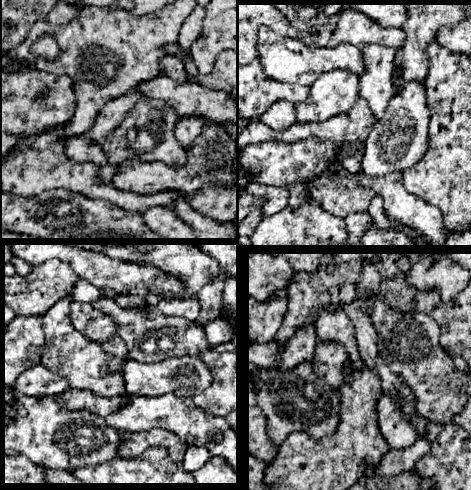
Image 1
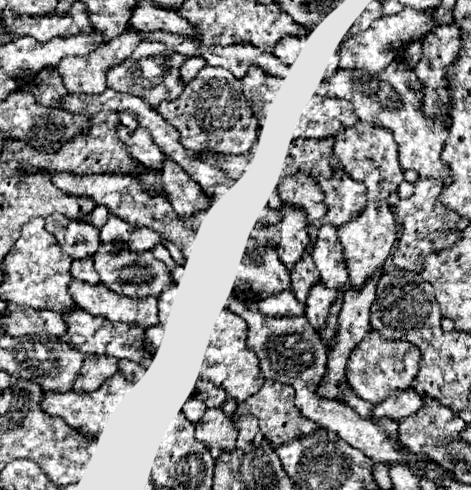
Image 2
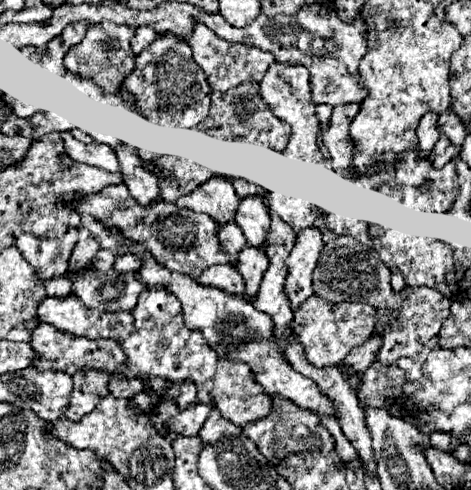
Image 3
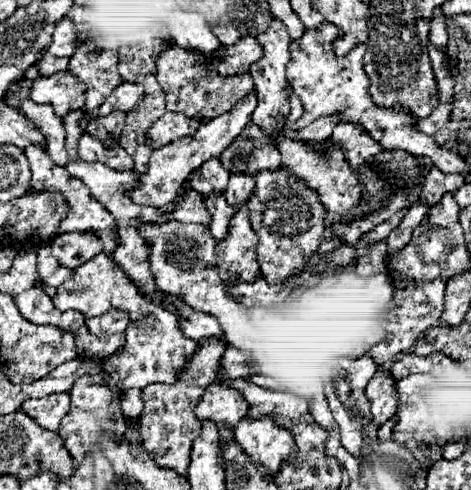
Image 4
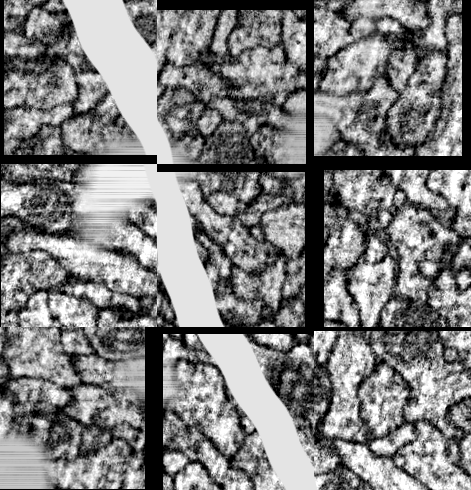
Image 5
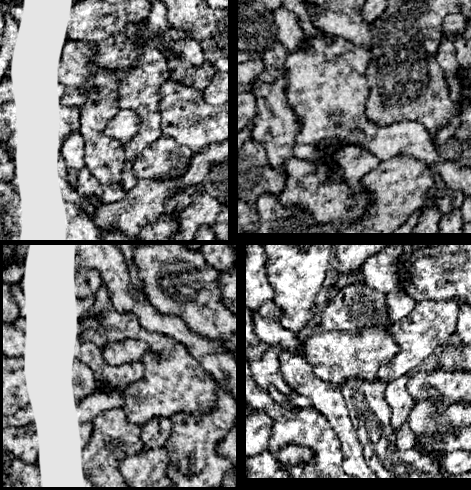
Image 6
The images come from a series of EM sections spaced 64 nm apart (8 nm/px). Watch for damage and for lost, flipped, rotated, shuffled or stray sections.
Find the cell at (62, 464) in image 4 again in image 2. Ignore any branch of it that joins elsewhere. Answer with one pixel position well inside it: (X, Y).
(6, 424)

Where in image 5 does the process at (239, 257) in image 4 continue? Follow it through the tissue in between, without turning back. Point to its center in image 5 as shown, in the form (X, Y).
(321, 335)

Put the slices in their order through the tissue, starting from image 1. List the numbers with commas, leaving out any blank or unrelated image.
1, 5, 2, 3, 6, 4

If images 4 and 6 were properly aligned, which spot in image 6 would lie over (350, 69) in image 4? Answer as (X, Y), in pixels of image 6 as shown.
(353, 82)

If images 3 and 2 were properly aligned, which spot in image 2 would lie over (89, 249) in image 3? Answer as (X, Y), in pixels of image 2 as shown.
(117, 234)

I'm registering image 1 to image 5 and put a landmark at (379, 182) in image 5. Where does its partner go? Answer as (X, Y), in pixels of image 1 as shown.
(353, 187)

